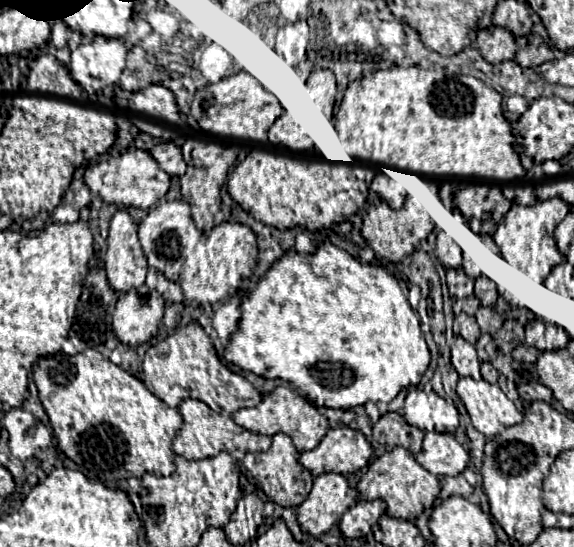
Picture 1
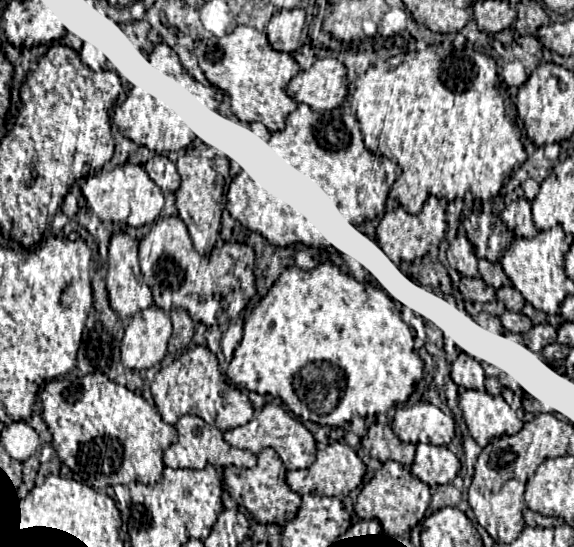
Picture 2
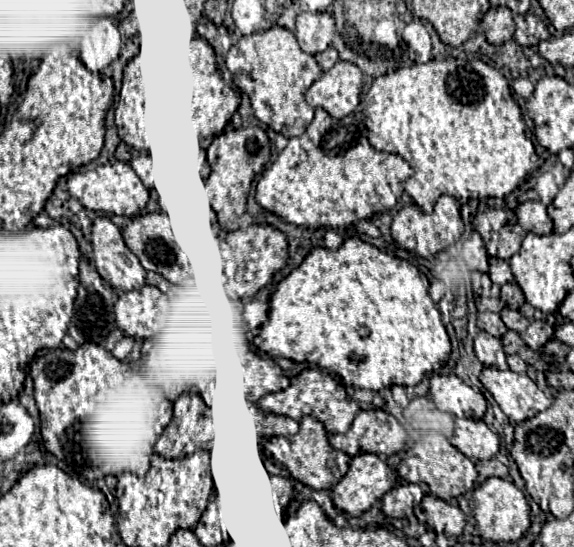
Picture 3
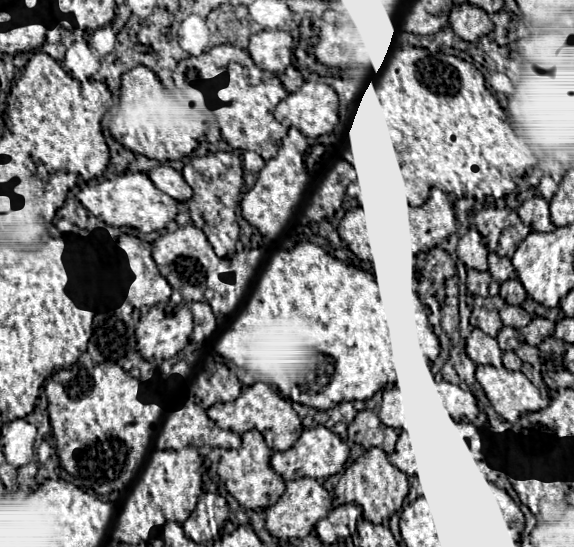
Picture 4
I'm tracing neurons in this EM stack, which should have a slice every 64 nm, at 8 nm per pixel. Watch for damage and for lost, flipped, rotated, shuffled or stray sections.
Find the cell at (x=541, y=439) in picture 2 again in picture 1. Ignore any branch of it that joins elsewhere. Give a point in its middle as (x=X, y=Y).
(x=516, y=464)

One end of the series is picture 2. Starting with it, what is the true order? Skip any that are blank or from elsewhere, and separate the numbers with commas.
2, 4, 1, 3

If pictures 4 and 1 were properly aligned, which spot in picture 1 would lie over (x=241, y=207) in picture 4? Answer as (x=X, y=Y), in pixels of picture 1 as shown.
(x=227, y=182)

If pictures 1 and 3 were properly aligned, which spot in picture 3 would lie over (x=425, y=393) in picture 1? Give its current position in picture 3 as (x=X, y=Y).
(x=449, y=381)

